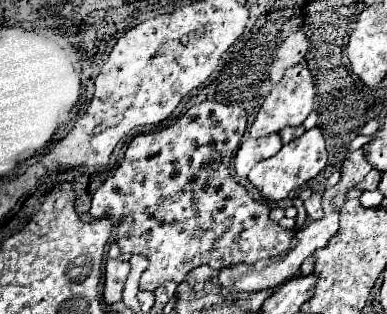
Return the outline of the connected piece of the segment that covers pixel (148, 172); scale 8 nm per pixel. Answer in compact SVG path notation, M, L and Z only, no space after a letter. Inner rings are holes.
M202 102L192 106L174 124L156 132L138 134L124 156L124 162L92 198L92 218L110 218L118 224L118 246L128 254L146 254L150 268L142 274L140 288L156 290L164 282L182 282L190 270L208 264L216 270L232 264L252 264L260 258L286 252L294 232L280 228L268 218L268 204L254 200L230 172L232 158L246 132L246 110L238 104Z

